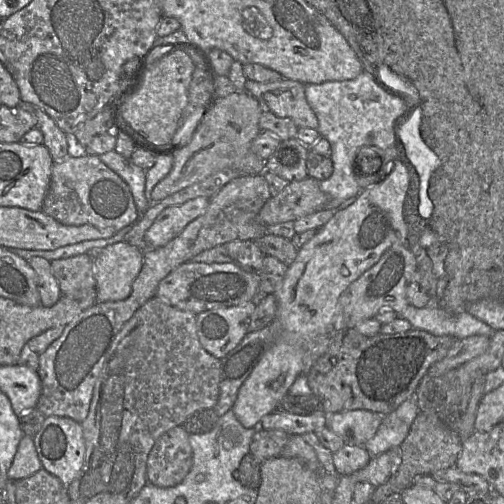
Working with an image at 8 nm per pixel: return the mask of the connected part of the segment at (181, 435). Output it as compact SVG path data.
M177 426L158 438L148 455L148 482L167 488L183 481L193 464L189 435L182 426Z

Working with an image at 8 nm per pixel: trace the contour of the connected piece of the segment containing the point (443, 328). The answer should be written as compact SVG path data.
M409 305L398 317L408 320L414 329L424 330L436 336L452 336L457 339L474 335L491 338L496 331L499 331L466 311L448 314L441 307L417 308Z

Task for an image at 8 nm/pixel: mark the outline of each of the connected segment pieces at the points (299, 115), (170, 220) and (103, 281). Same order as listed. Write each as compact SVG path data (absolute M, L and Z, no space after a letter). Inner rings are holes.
M282 79L276 82L246 80L245 90L263 106L281 118L290 118L298 128L318 130L319 121L305 96L305 85Z
M197 197L180 205L165 208L145 234L147 249L159 248L175 238L191 221L202 215L210 199Z
M125 241L102 248L99 255L92 260L97 302L119 301L129 297L132 283L139 274L142 264L143 251Z

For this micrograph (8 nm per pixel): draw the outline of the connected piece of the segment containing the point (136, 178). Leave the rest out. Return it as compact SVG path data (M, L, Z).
M115 150L97 156L129 186L139 217L141 217L149 207L145 197L146 170L133 164L130 159L126 159Z

